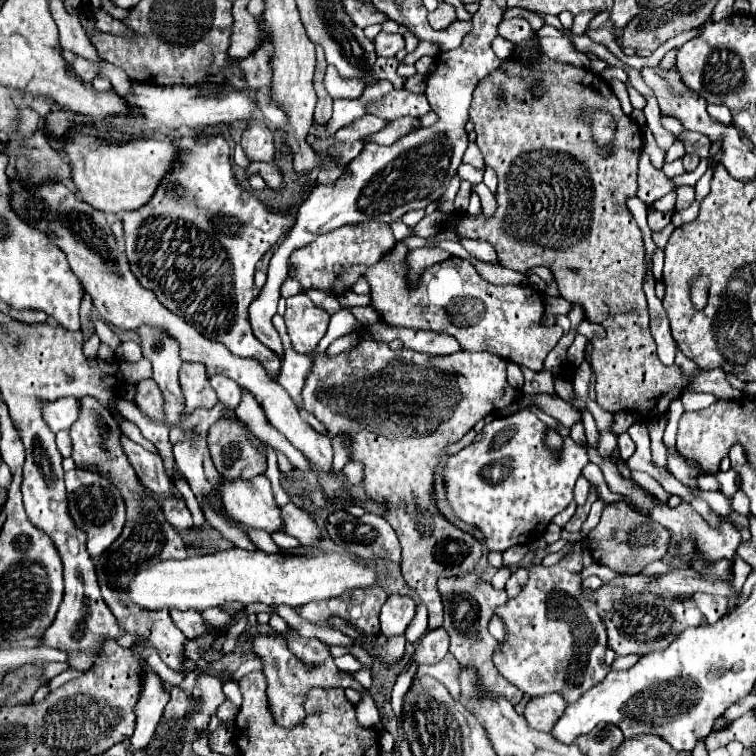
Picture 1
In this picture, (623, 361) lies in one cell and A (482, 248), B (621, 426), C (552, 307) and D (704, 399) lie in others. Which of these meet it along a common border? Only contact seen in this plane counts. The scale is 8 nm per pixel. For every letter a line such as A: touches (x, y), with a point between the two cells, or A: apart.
A: touches (481, 239)
B: touches (629, 412)
C: touches (565, 299)
D: touches (700, 391)

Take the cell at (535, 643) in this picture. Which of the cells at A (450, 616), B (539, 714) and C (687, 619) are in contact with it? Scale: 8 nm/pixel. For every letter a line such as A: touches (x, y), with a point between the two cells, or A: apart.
A: touches (501, 674)
B: touches (552, 693)
C: touches (605, 630)

